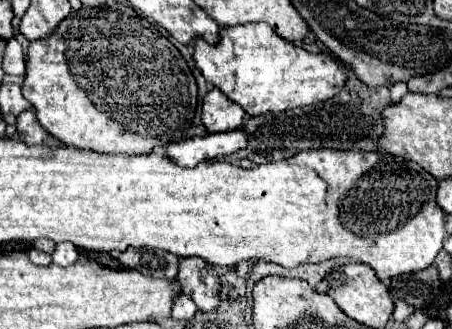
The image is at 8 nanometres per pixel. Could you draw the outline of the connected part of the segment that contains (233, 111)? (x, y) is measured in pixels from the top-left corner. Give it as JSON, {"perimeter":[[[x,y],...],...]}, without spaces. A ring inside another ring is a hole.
{"perimeter":[[[213,88],[203,100],[201,120],[209,132],[229,132],[243,124],[243,110],[239,104],[231,102],[221,90]]]}

